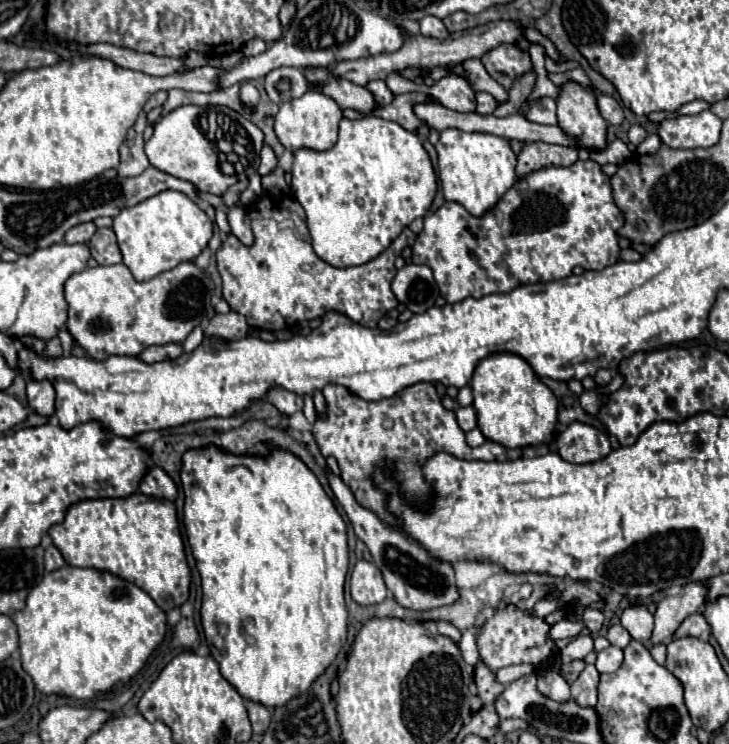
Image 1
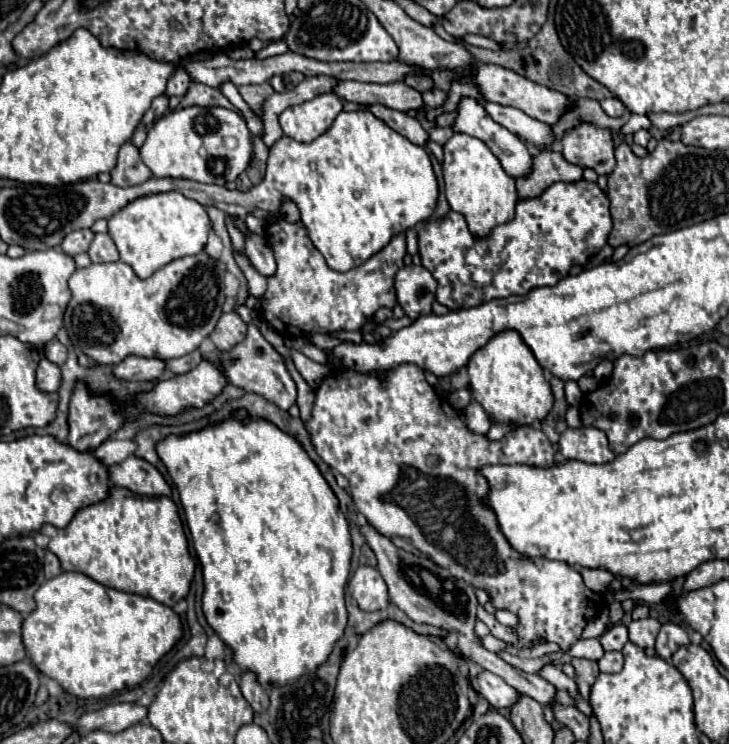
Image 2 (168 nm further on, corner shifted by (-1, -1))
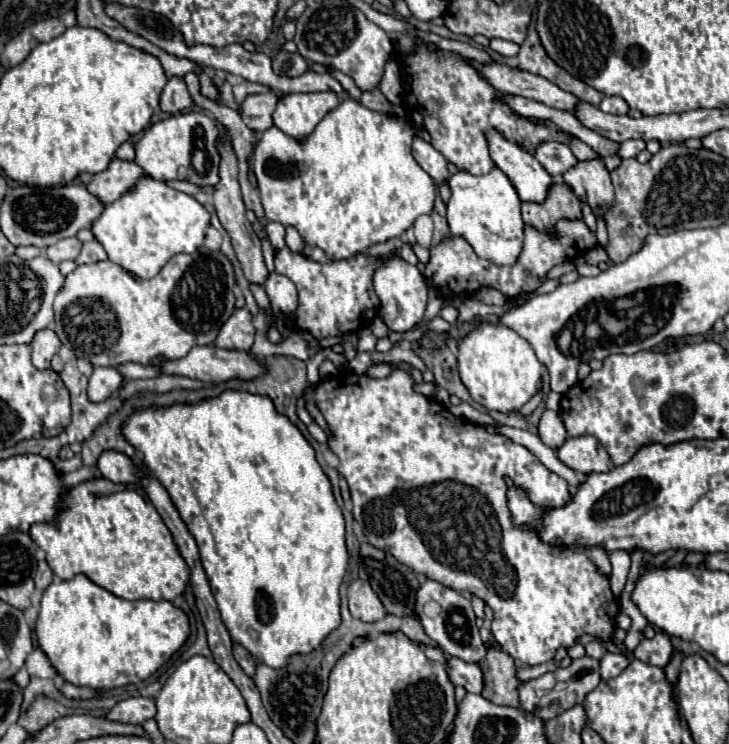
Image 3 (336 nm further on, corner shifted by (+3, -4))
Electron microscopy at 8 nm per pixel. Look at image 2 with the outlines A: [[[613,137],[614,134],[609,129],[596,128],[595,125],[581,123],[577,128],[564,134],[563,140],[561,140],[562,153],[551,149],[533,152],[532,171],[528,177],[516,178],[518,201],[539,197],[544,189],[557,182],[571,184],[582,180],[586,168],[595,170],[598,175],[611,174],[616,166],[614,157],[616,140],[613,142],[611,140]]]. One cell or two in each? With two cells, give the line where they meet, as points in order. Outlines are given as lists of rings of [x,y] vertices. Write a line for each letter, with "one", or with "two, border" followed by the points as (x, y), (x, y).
A: two, border (562, 153), (568, 161), (584, 168)

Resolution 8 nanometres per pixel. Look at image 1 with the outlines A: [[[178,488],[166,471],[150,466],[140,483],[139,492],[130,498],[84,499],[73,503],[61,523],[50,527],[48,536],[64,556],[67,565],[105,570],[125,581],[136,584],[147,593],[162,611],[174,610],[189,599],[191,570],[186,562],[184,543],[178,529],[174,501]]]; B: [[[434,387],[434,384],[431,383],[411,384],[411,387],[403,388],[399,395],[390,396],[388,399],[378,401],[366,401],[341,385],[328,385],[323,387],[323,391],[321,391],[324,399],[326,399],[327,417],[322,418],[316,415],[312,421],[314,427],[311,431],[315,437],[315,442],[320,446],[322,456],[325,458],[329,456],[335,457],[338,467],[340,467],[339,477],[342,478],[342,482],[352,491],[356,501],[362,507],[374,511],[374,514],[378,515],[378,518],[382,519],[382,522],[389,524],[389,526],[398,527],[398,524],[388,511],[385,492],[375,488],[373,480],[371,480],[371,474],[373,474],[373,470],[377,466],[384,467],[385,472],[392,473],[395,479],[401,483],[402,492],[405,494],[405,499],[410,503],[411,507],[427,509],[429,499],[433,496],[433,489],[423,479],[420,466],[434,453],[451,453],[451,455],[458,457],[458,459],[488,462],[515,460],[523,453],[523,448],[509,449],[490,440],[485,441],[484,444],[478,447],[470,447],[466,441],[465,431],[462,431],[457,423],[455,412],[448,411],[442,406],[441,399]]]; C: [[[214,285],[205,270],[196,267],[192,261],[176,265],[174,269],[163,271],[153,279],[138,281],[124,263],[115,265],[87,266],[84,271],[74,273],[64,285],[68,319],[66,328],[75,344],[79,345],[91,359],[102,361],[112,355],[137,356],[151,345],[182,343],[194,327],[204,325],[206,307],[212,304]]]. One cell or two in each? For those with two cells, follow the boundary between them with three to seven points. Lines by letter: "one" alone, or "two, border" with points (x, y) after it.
A: two, border (139, 492), (155, 498), (167, 498), (173, 502)
B: one
C: one

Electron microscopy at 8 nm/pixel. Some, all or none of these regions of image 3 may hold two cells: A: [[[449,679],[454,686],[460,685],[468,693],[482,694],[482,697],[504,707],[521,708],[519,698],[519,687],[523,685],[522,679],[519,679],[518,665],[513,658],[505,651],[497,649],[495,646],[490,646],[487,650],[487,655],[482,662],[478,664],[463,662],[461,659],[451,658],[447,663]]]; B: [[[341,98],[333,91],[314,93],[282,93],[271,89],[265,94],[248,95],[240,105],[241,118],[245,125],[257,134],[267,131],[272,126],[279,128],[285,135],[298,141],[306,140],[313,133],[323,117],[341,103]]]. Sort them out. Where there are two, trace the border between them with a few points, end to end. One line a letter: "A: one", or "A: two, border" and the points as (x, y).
A: two, border (478, 664), (484, 683), (482, 693)
B: two, border (285, 94), (276, 103), (272, 112), (271, 118), (274, 125)

